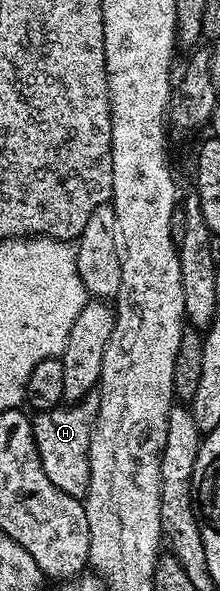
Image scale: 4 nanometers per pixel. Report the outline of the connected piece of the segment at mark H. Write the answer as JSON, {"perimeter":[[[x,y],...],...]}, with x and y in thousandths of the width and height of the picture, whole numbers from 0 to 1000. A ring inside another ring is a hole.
{"perimeter":[[[423,660],[359,680],[309,680],[209,697],[164,697],[141,706],[155,748],[209,809],[227,809],[264,829],[350,843],[382,841],[409,822],[409,734],[445,707],[450,685],[455,665]]]}

